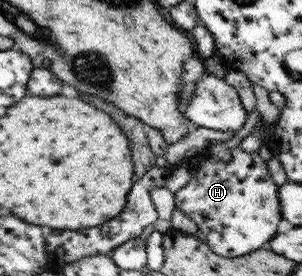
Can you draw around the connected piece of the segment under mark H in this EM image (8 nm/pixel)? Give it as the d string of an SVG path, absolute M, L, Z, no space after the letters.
M237 145L231 149L230 154L232 160L224 162L212 159L206 151L202 151L199 155L202 161L198 165L181 165L191 171L191 181L175 193L174 200L175 207L184 212L186 219L193 219L199 231L207 237L209 250L223 258L239 258L266 247L277 235L277 225L282 219L281 200L279 188L271 179L267 171L267 162L263 161L259 152L249 153Z

